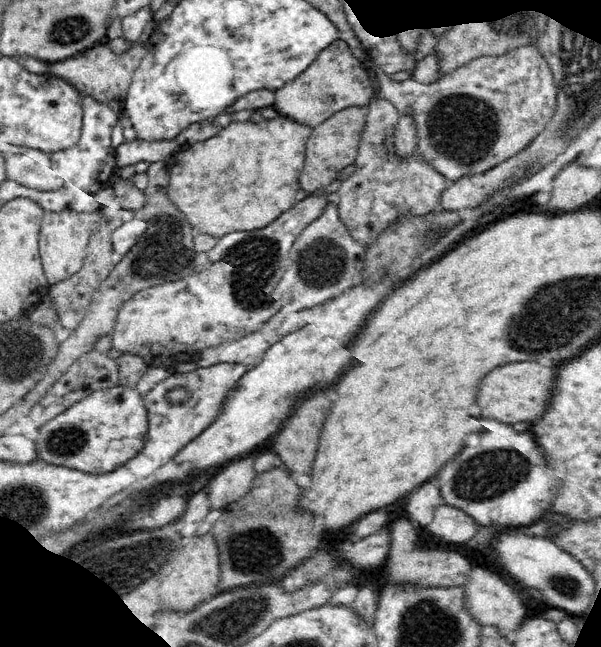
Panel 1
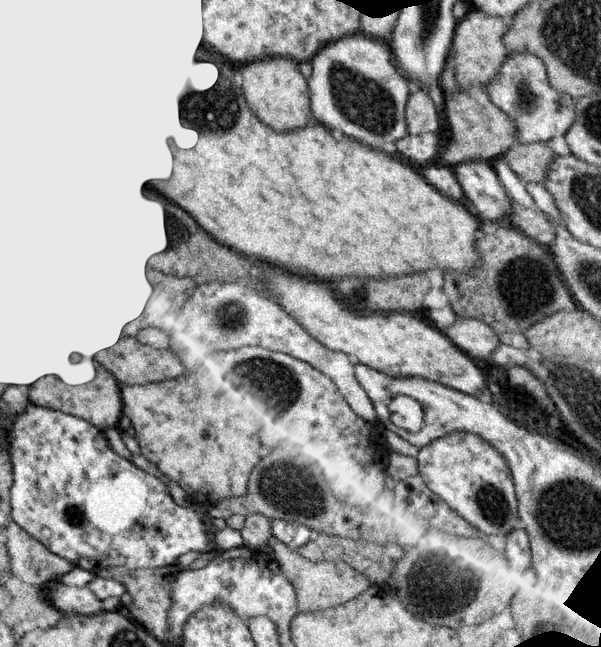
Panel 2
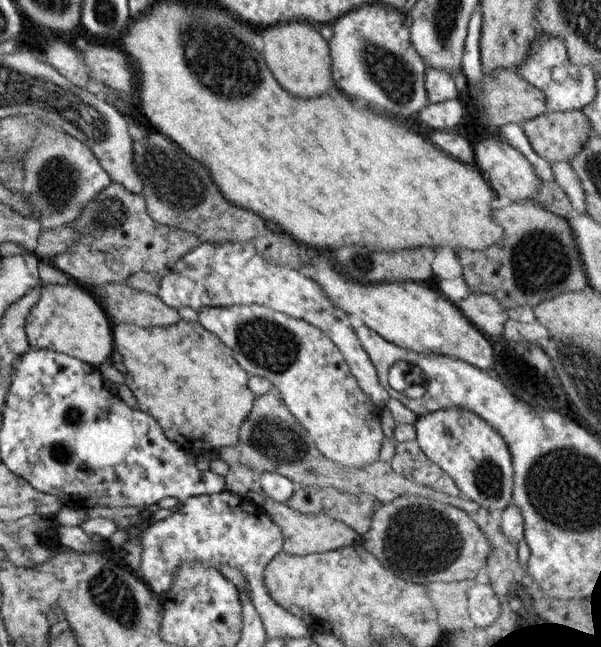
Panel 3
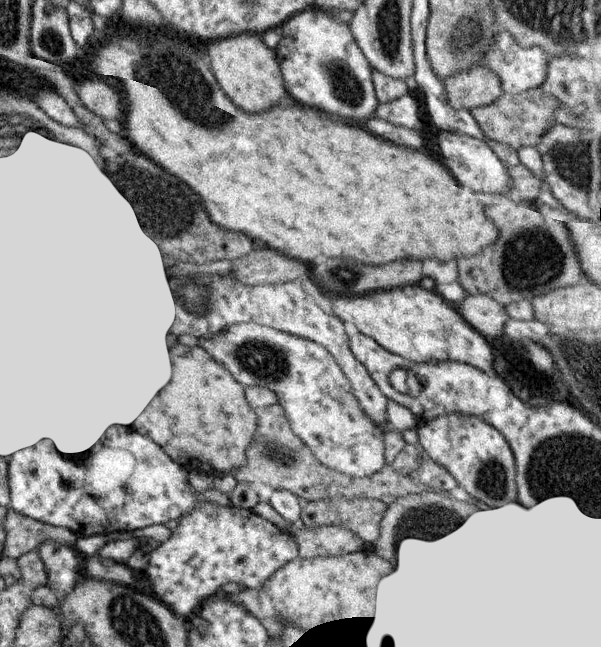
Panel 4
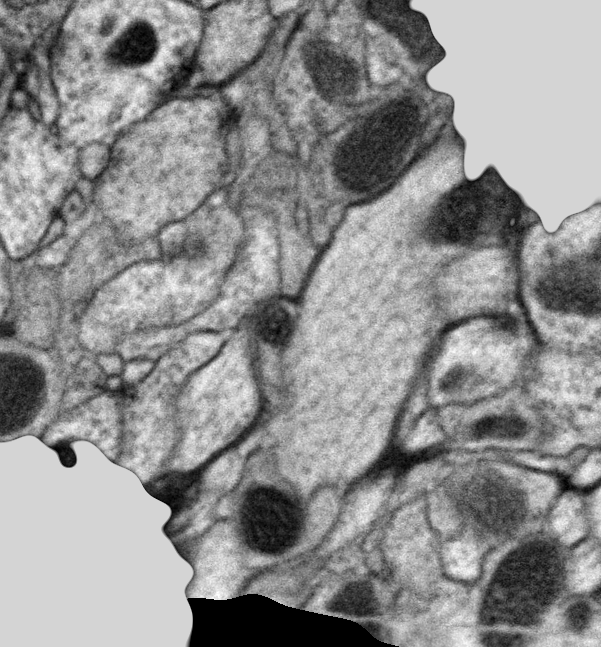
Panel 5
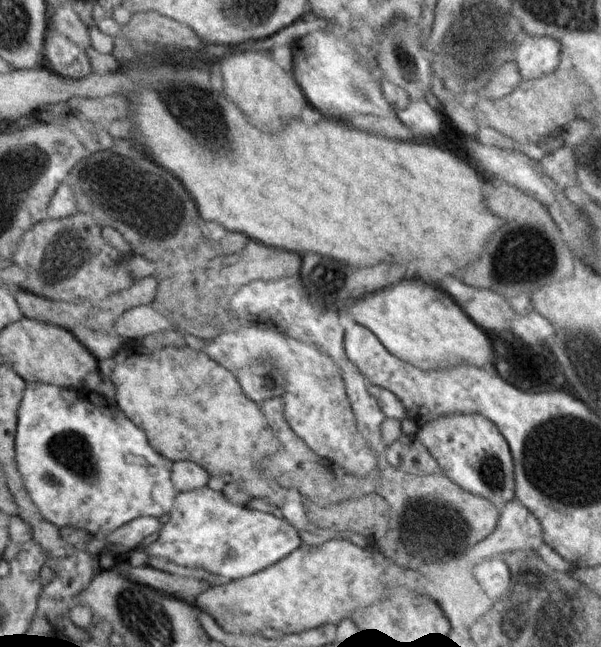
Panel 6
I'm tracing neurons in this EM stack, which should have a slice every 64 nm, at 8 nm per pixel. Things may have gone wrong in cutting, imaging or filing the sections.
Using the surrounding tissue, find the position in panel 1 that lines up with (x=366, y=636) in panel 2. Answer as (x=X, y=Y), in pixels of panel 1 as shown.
(x=0, y=264)

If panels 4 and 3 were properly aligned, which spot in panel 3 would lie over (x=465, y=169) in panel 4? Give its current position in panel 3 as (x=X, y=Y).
(x=508, y=182)

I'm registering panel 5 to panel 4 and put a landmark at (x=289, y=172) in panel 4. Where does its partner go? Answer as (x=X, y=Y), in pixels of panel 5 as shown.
(x=390, y=289)

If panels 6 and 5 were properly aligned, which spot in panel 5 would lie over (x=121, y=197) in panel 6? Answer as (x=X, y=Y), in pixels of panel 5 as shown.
(x=379, y=129)

